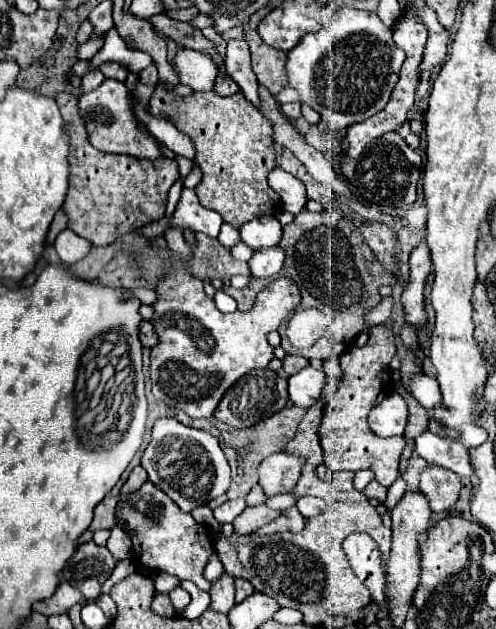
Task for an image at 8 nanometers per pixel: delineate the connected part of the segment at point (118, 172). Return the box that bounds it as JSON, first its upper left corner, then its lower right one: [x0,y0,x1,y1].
[56,93,180,245]

